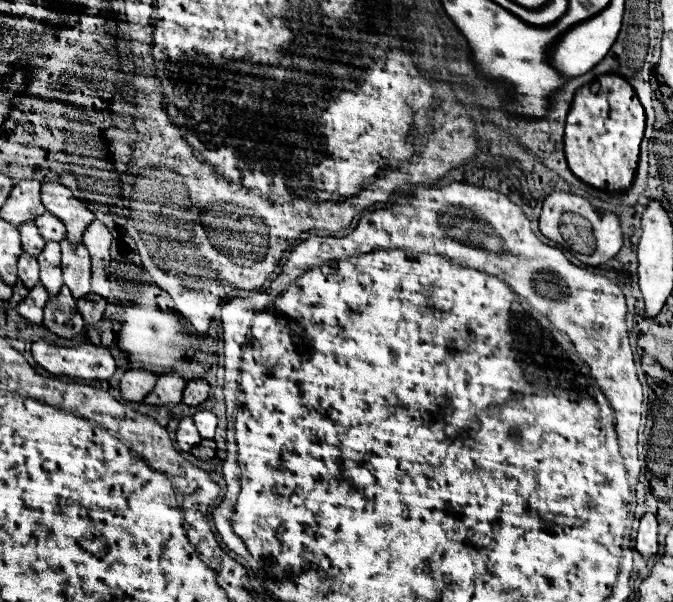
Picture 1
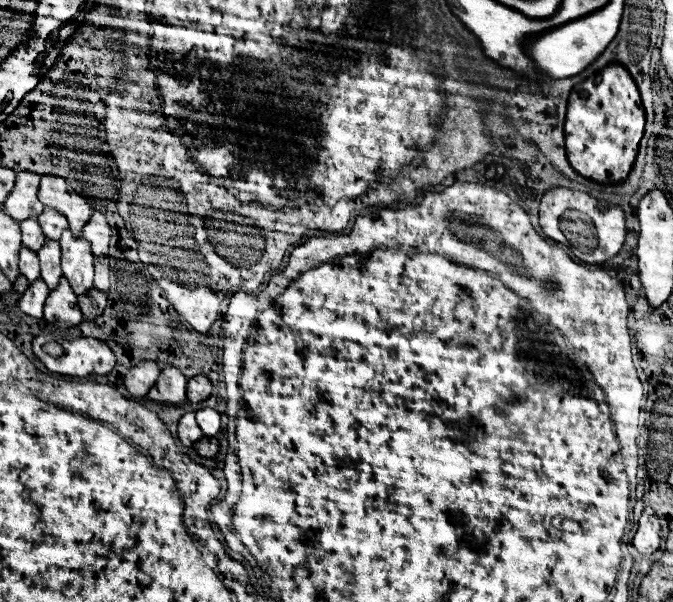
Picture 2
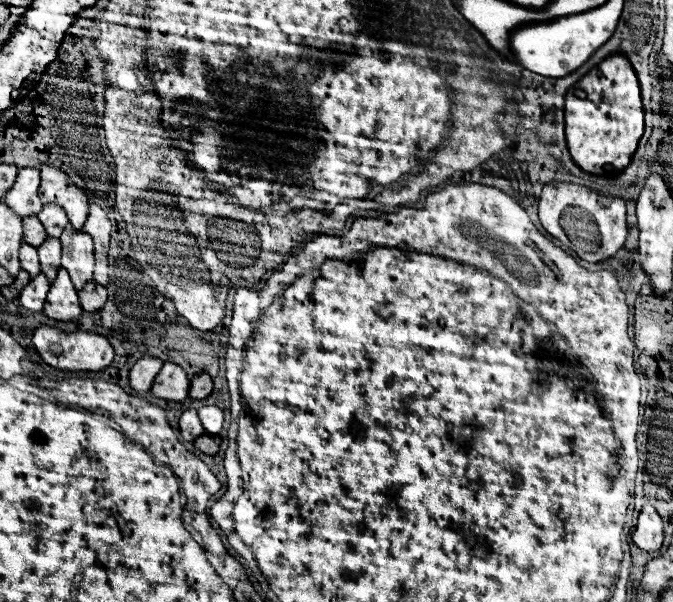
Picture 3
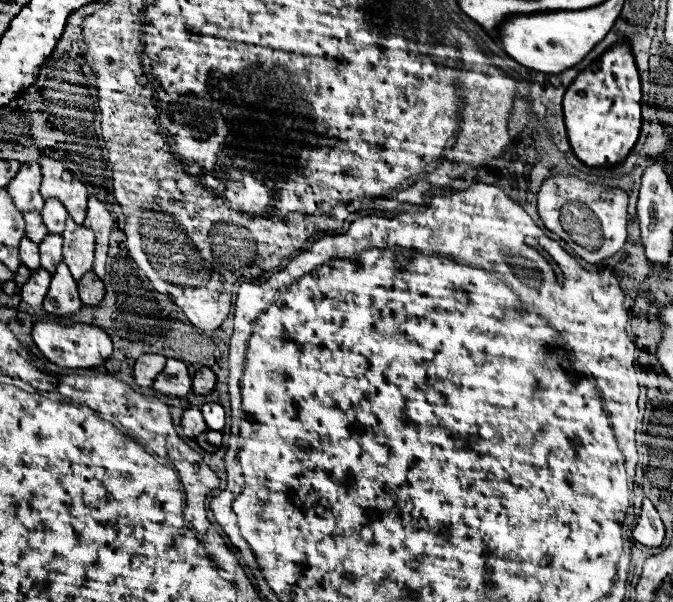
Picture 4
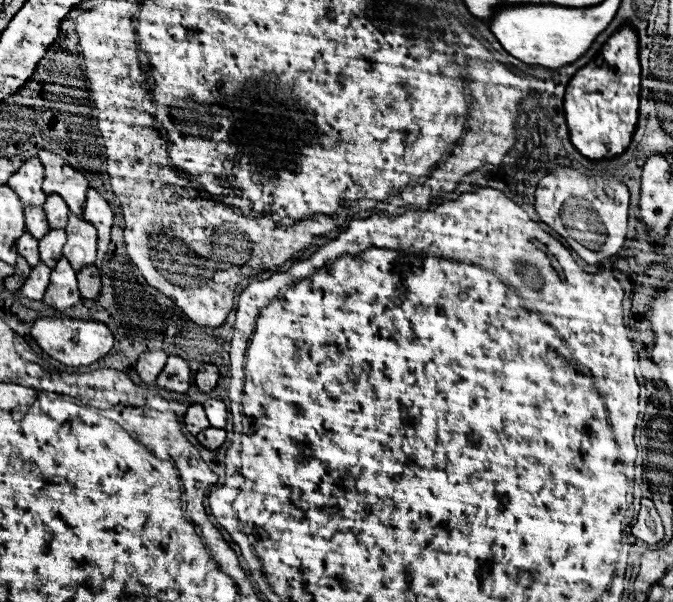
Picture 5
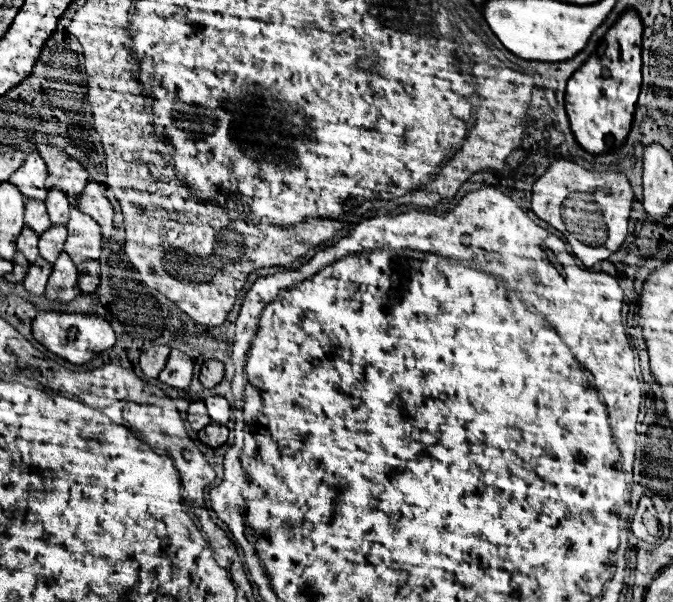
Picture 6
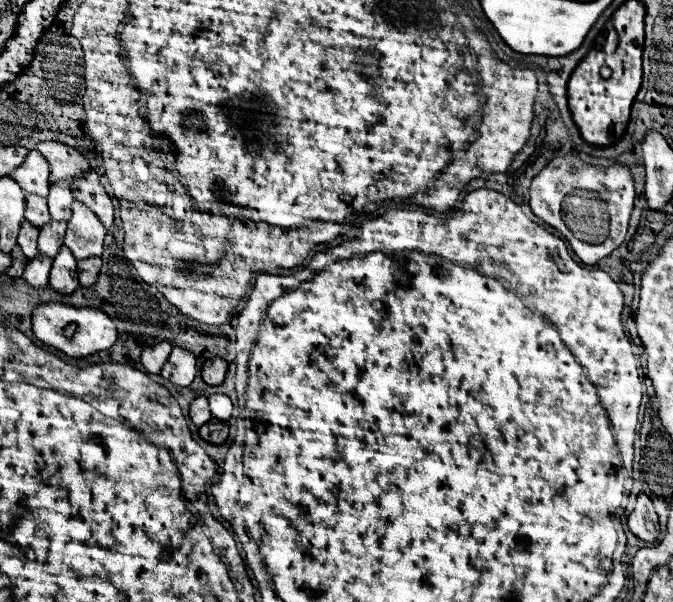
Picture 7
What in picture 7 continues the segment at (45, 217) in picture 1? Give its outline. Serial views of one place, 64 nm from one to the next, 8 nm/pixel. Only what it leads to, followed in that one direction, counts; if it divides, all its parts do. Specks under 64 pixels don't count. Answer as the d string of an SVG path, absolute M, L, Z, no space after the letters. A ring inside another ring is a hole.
M60 180L50 186L48 208L50 208L52 220L70 220L72 202L74 202L74 194L72 194L72 188L66 180Z

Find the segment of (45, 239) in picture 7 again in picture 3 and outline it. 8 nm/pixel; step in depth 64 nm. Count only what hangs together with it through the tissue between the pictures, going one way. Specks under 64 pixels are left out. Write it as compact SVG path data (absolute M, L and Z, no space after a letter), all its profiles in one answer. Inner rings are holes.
M46 238L44 244L38 248L38 254L40 254L42 272L48 276L50 282L54 282L58 268L60 268L60 240L58 238Z

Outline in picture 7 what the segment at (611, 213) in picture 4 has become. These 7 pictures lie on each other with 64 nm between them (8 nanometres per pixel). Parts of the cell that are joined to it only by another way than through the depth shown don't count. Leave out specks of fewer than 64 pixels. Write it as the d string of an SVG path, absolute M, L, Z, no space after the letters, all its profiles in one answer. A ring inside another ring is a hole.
M566 154L562 158L560 156L552 158L548 162L548 166L542 168L538 172L538 176L534 176L534 180L530 184L530 208L532 208L532 212L538 218L542 218L544 222L548 222L550 226L554 226L556 230L560 230L568 238L568 242L570 242L572 250L576 252L576 256L584 264L590 264L590 266L598 264L598 260L606 258L612 250L616 250L624 242L632 206L634 206L634 178L632 178L630 168L624 166L624 164L612 164L608 168L600 168L600 166L590 166L590 164L582 162L574 154ZM574 190L598 192L598 198L608 202L608 210L612 210L612 214L614 214L614 226L610 226L610 234L608 234L608 238L602 244L588 244L588 242L576 240L572 236L572 232L566 228L566 224L564 224L564 220L560 216L560 206L562 206L564 196L572 194Z

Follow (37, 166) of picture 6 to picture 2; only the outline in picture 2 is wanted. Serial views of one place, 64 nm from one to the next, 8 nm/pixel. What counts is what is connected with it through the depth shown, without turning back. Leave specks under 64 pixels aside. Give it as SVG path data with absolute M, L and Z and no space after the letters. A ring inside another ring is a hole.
M18 172L14 190L8 194L4 202L4 210L14 216L14 220L22 222L26 218L38 216L44 206L38 200L38 184L40 184L40 174L34 172Z

